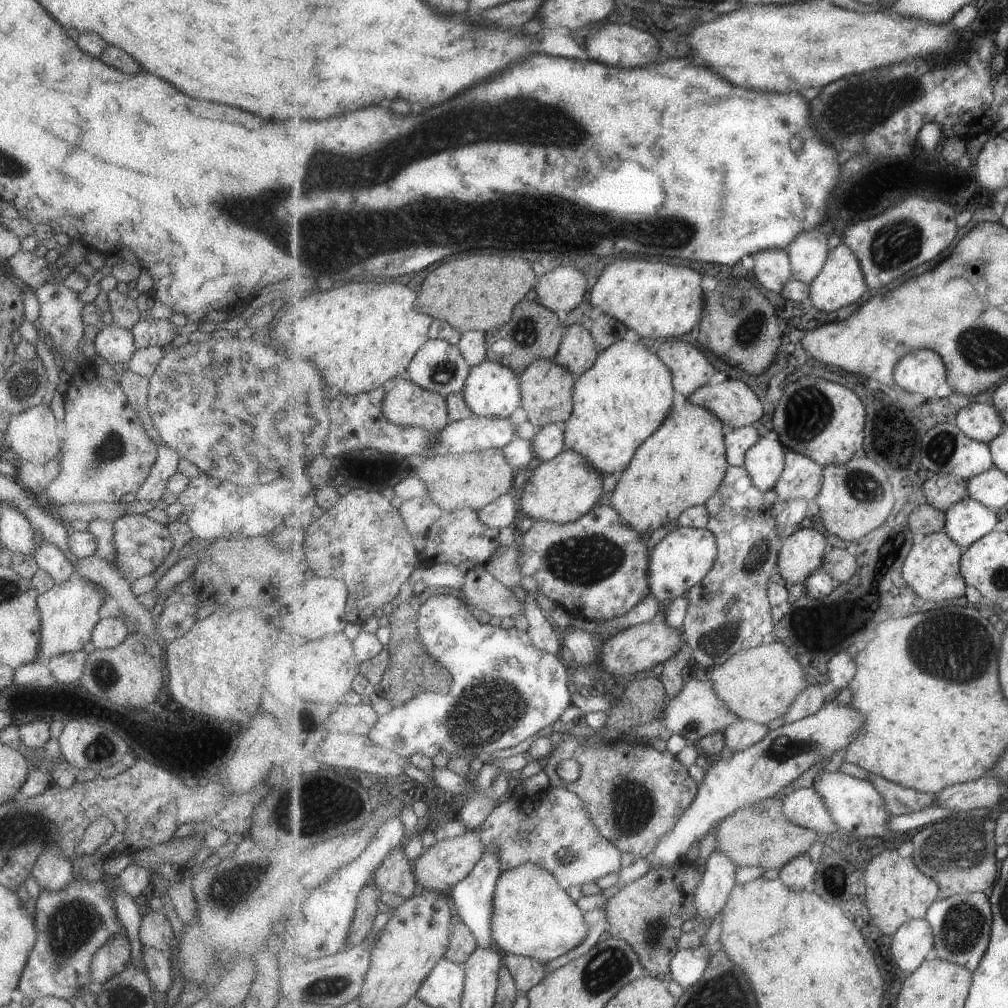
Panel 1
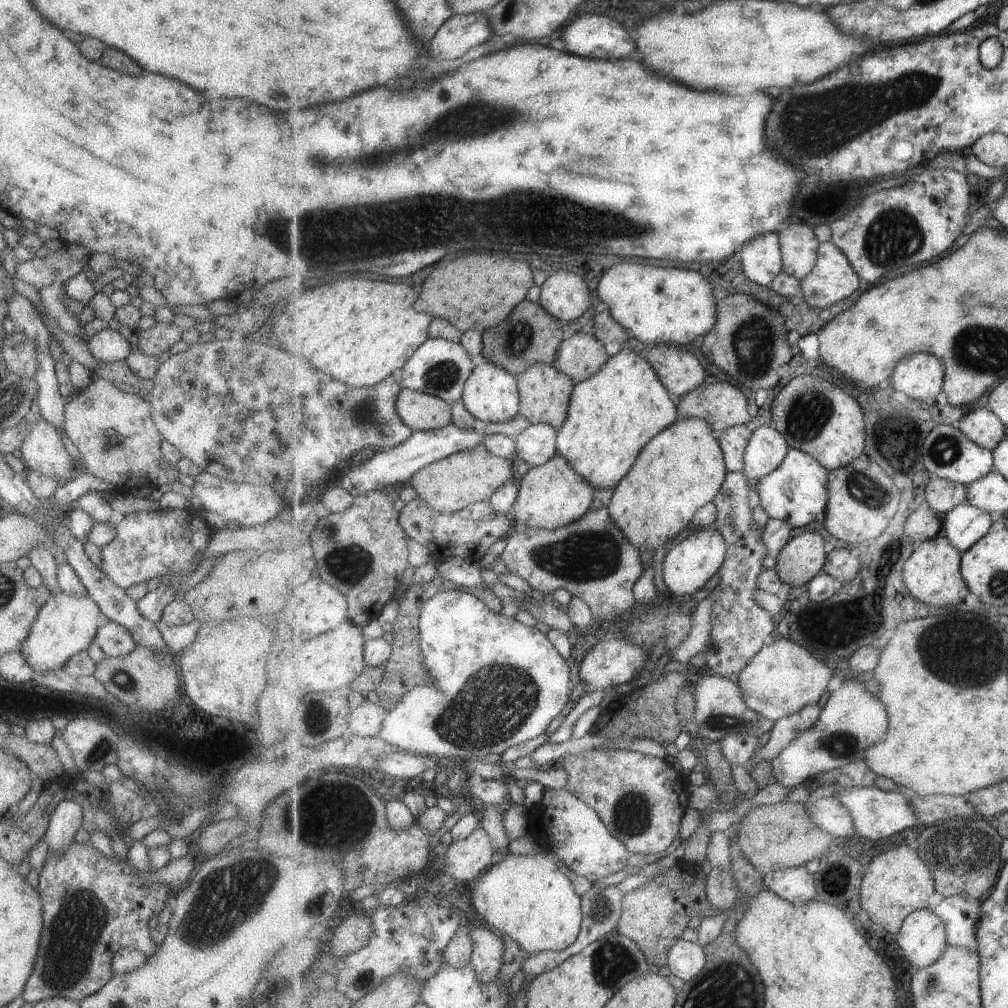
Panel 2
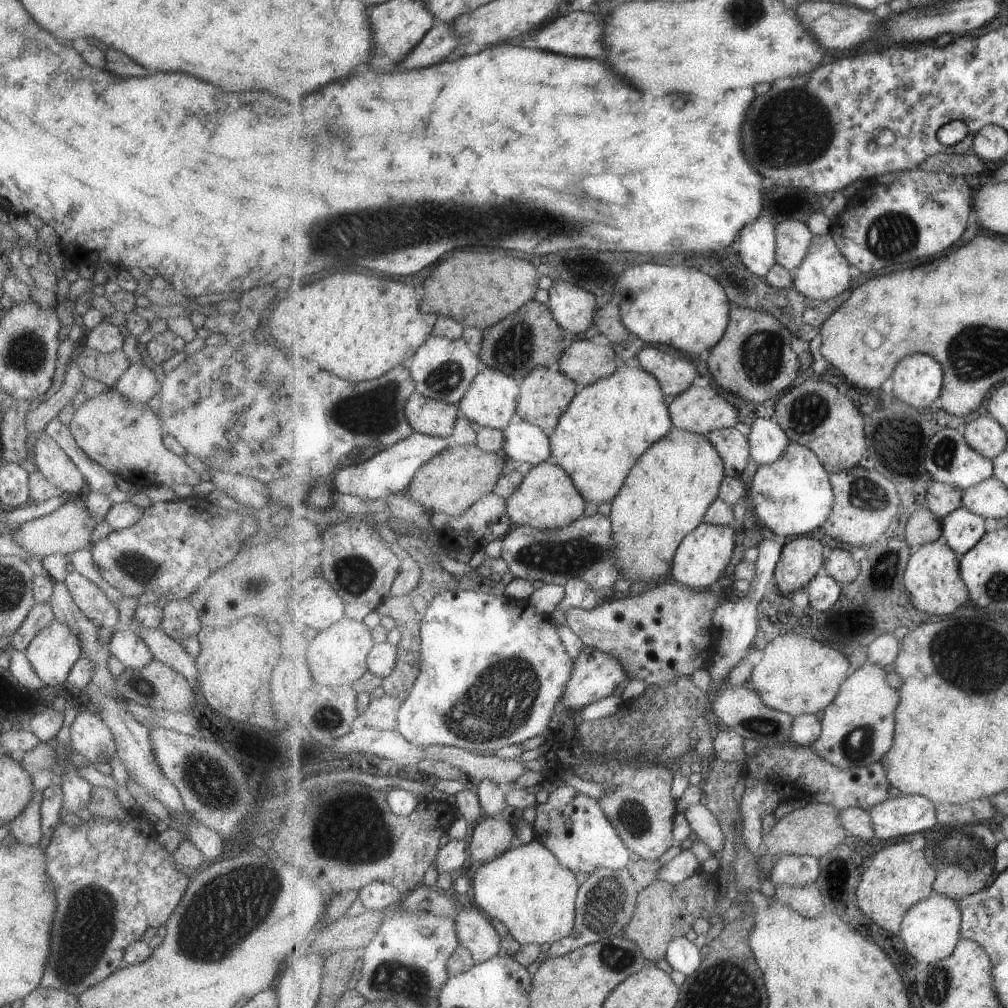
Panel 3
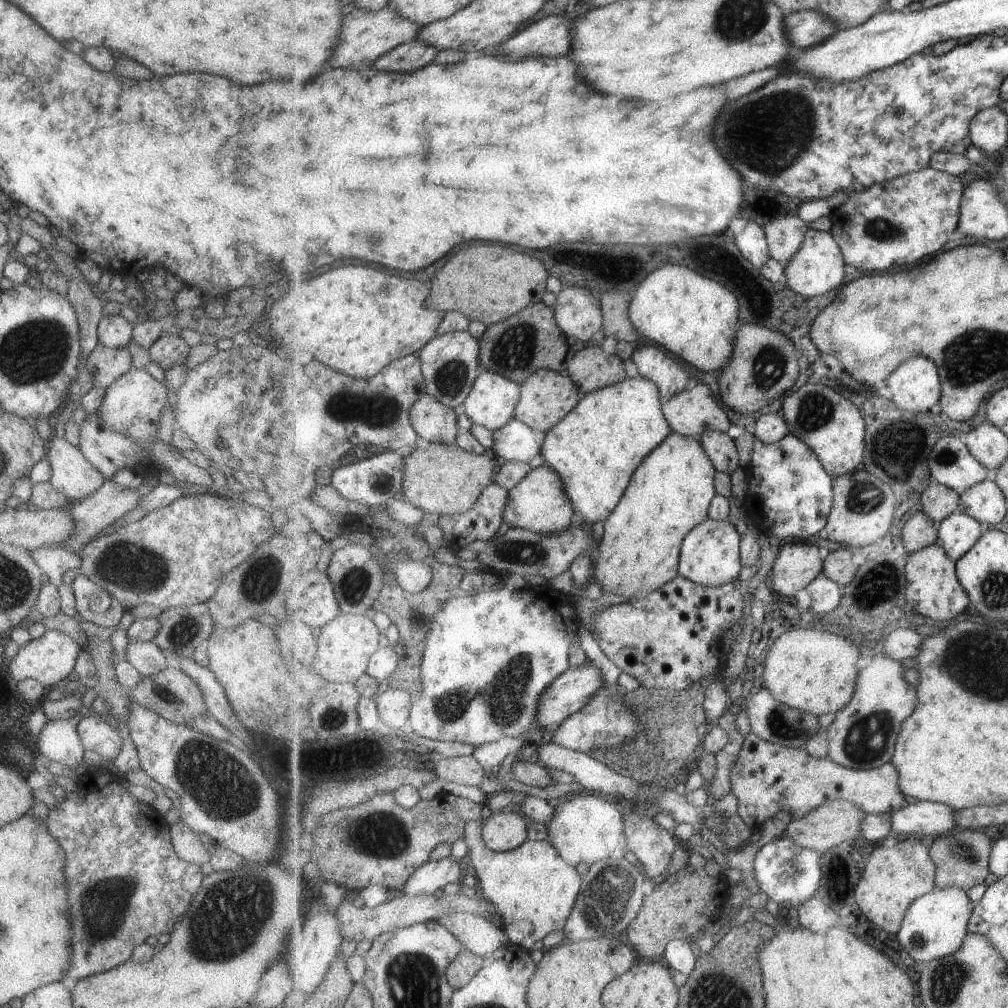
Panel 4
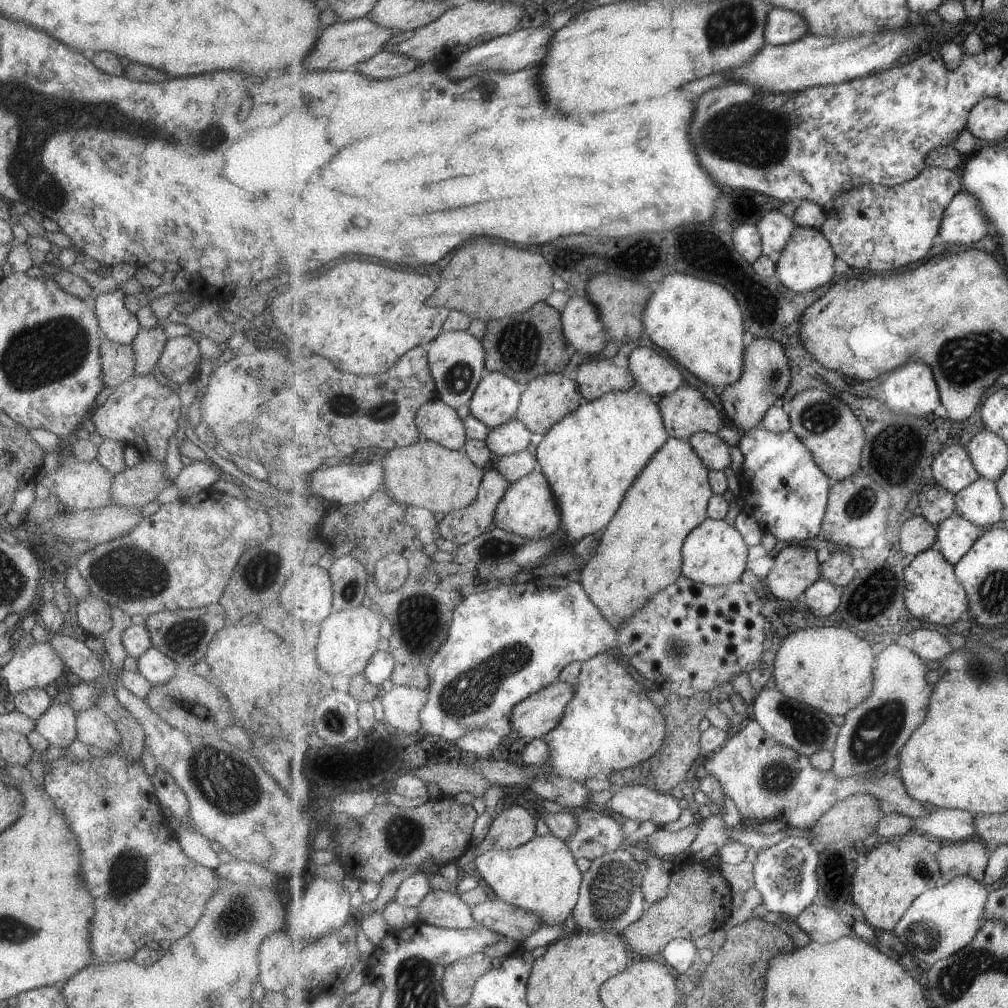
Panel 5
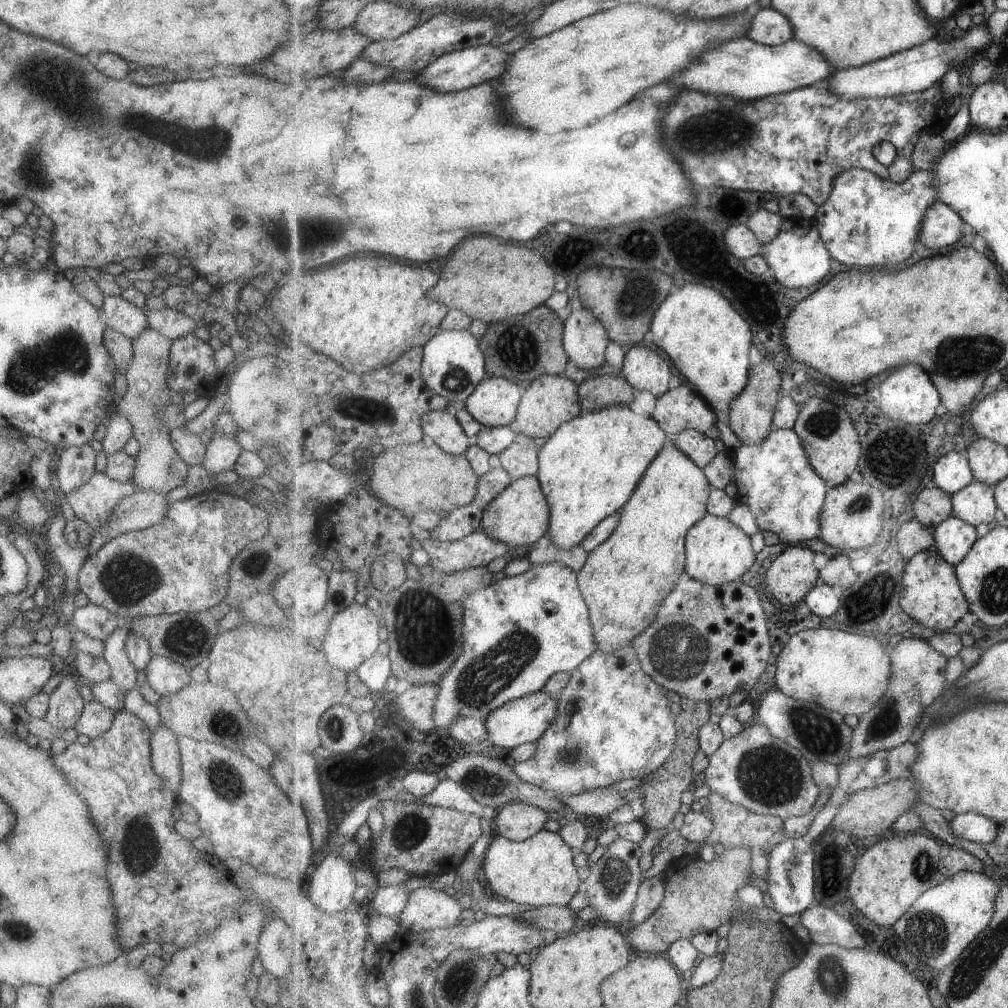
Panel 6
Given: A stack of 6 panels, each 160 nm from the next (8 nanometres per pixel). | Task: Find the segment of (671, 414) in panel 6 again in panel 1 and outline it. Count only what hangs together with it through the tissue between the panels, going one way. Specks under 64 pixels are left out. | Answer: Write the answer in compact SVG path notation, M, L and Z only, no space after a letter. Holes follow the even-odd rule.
M726 379L715 386L707 384L687 399L693 404L712 411L725 425L726 430L755 424L763 418L763 404L759 391L741 380Z

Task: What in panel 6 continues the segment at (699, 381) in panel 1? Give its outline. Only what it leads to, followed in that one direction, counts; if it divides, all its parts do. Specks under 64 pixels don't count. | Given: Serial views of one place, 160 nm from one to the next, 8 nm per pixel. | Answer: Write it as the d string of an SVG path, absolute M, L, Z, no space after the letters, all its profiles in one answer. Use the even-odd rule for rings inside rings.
M631 346L625 357L621 374L638 391L652 392L660 397L669 390L673 370L671 366L647 346Z

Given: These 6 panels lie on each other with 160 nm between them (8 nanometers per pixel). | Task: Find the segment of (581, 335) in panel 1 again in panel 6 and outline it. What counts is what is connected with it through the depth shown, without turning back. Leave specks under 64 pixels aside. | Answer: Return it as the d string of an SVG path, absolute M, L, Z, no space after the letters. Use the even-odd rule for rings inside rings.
M622 374L595 376L580 384L580 400L583 412L593 412L611 405L627 405L634 402L637 390Z

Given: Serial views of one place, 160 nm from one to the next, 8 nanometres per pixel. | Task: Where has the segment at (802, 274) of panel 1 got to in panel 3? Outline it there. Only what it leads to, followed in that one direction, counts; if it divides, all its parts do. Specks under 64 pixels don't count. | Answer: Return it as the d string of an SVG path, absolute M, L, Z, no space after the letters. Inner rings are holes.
M785 220L776 225L777 263L794 271L807 256L814 234L807 223Z

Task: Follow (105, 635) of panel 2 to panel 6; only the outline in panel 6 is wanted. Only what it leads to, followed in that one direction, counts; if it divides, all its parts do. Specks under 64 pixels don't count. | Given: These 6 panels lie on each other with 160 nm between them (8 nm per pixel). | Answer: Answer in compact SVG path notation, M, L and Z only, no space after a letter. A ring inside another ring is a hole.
M152 655L144 666L146 683L159 696L170 695L191 682L189 672L167 657Z

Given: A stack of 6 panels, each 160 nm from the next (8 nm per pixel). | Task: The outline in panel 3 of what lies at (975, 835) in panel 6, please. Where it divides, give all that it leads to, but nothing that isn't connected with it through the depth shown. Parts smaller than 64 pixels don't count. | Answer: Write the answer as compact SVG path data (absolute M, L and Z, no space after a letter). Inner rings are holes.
M901 794L900 798L886 800L870 809L875 838L886 841L923 830L930 832L939 823L937 808L935 801L923 795Z

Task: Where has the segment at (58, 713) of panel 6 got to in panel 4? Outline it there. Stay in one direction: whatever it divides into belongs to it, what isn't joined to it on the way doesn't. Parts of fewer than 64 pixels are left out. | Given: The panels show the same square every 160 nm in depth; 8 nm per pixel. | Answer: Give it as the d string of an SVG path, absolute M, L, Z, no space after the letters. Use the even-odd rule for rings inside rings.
M82 714L64 720L47 721L39 732L37 748L42 756L51 762L75 767L83 761L84 749L81 745L76 727Z

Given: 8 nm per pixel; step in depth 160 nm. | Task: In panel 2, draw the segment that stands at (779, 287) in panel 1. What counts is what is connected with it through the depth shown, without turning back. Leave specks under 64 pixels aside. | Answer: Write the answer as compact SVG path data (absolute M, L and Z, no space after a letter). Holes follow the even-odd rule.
M771 231L745 243L741 267L745 275L759 285L769 286L784 270L780 233Z

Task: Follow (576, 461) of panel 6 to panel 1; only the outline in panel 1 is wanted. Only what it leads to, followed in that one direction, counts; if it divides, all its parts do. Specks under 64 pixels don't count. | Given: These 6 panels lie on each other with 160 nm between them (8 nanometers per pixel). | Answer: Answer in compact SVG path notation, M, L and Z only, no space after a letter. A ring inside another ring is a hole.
M621 340L600 354L591 370L578 377L574 388L574 412L571 419L564 425L566 450L575 450L585 456L589 463L603 475L625 473L635 454L667 419L673 410L675 376L673 370L651 352L642 341L629 342Z

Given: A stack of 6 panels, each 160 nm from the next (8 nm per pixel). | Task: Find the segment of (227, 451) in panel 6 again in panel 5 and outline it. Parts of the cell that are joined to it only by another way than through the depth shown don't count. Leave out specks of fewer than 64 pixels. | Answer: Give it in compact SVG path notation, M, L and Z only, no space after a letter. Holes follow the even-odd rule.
M199 460L192 461L191 464L187 467L181 468L179 474L175 476L171 486L175 486L177 490L179 490L179 494L177 494L178 498L189 498L195 494L198 494L200 491L208 489L211 485L219 479L222 471L215 465L211 460Z

